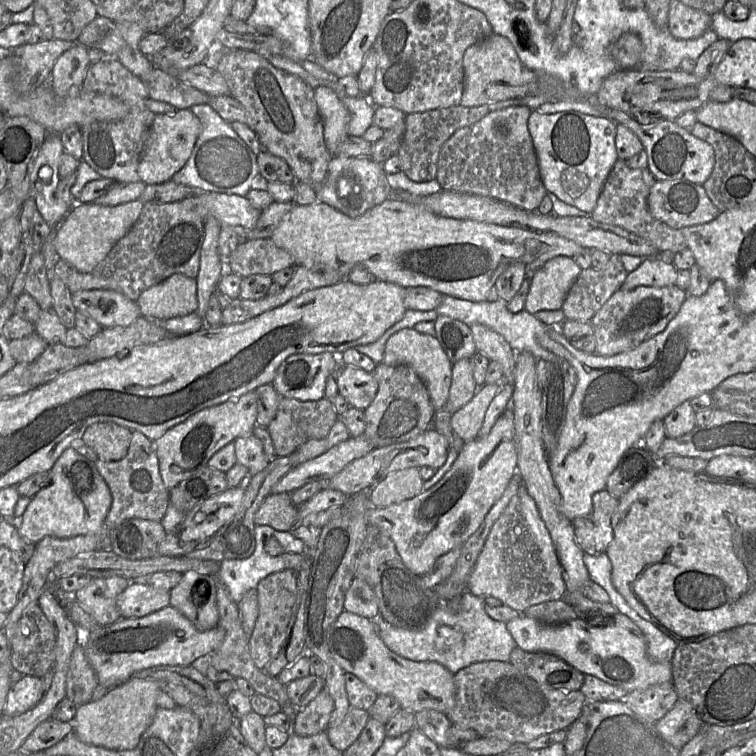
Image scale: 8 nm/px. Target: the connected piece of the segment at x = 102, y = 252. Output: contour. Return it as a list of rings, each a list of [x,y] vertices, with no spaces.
[[[140,200],[103,206],[76,202],[63,221],[53,230],[53,245],[60,260],[82,273],[89,273],[107,256],[113,246],[127,235],[138,220],[143,203]]]

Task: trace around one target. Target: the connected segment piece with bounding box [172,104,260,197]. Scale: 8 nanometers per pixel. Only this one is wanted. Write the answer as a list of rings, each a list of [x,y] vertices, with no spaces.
[[[208,104],[190,108],[200,120],[202,130],[186,164],[176,172],[172,180],[197,192],[215,192],[246,197],[260,178],[256,155],[225,121]]]

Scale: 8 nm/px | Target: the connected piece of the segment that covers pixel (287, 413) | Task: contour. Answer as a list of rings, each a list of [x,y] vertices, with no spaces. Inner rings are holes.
[[[281,397],[277,413],[267,426],[277,457],[291,455],[303,443],[311,439],[325,439],[336,421],[340,418],[332,403],[323,397],[316,401],[300,401]]]

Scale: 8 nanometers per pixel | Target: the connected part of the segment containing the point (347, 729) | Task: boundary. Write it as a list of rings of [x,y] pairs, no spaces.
[[[349,707],[343,721],[326,730],[331,745],[341,752],[347,750],[358,738],[370,717],[367,710]]]

